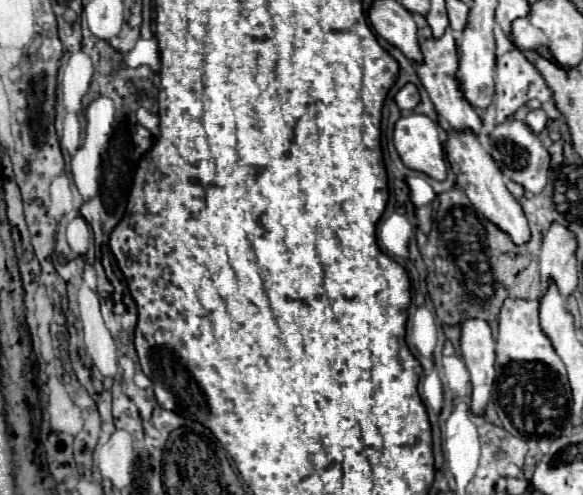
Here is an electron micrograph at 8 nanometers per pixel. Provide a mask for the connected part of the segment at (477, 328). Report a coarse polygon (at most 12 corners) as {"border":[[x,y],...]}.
{"border":[[485,319],[461,323],[461,355],[483,413],[495,381],[495,341]]}

